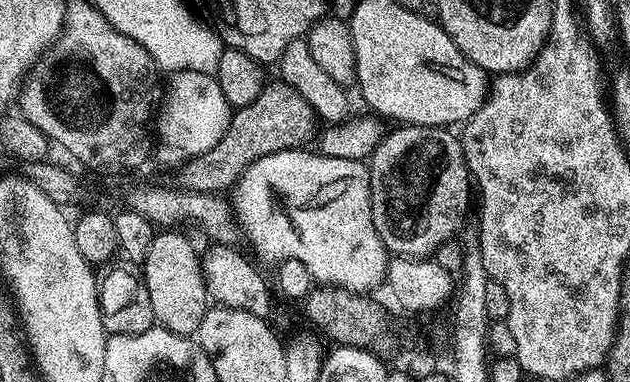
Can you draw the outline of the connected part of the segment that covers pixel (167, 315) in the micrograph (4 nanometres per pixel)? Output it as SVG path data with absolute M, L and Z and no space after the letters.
M161 230L154 235L151 250L147 253L143 265L145 284L151 298L151 310L154 321L160 327L171 330L180 336L192 337L199 330L199 322L203 322L203 314L211 306L209 291L201 273L201 256L188 241L187 235L181 230Z

